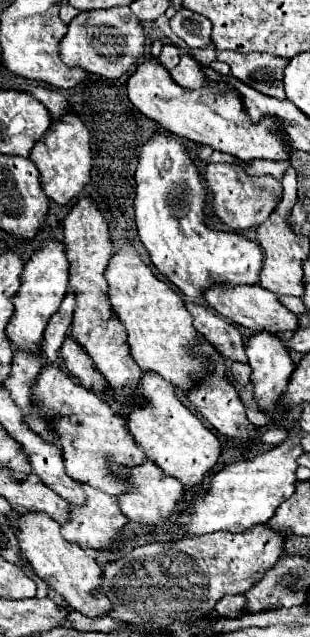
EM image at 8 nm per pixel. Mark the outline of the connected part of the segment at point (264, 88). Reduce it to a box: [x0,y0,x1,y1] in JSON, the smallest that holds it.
[217,51,289,99]

